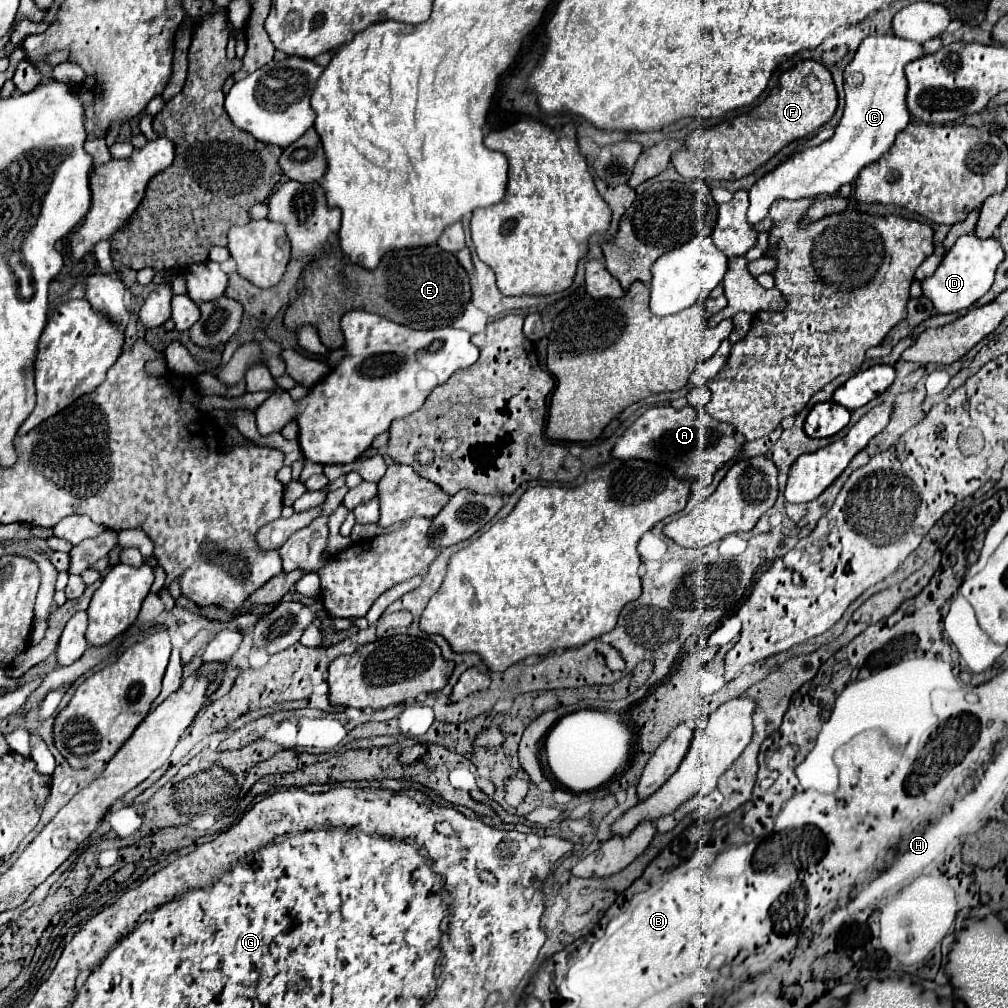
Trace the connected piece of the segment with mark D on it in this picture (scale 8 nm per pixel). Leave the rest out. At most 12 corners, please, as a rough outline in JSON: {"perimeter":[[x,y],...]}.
{"perimeter":[[961,235],[923,293],[939,313],[967,309],[991,289],[1005,251]]}

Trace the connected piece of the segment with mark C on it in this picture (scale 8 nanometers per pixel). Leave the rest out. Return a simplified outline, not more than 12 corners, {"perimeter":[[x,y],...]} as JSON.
{"perimeter":[[865,37],[843,71],[831,139],[749,189],[747,221],[779,197],[831,195],[887,153],[911,119],[921,43]]}

